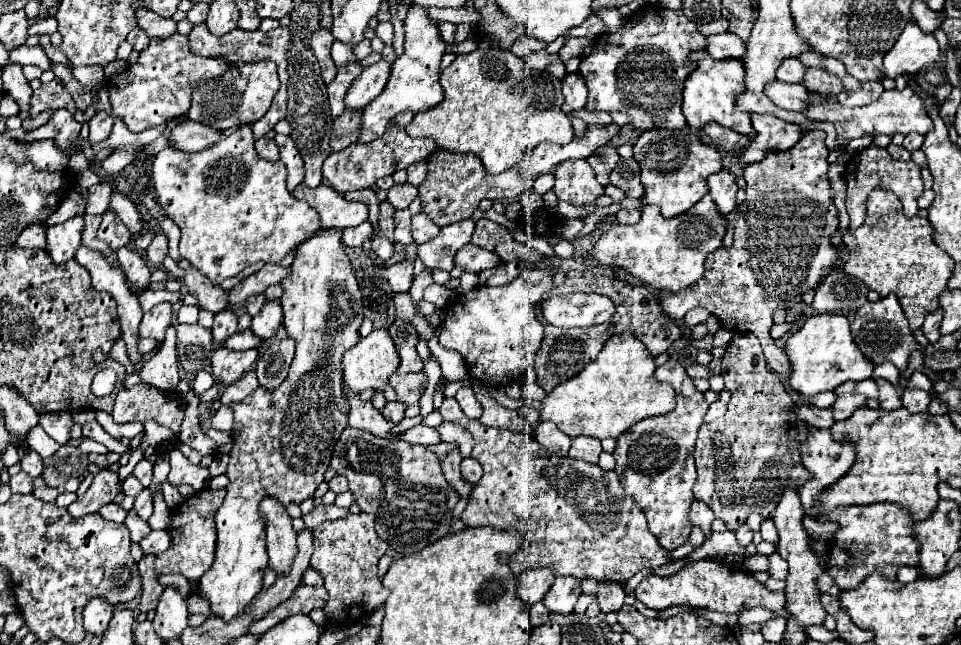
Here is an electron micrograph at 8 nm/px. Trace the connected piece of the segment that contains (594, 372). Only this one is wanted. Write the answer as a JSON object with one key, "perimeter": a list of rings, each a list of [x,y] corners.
{"perimeter":[[[617,333],[605,343],[597,361],[547,393],[541,401],[539,421],[553,421],[569,437],[591,435],[595,439],[617,439],[637,421],[673,411],[675,391],[655,381],[655,367],[655,359],[647,355],[643,343],[633,333]]]}

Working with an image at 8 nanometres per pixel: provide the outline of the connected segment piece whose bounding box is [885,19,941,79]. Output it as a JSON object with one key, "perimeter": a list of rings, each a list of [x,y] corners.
{"perimeter":[[[909,19],[905,31],[885,55],[885,77],[895,79],[897,75],[917,75],[931,61],[939,61],[939,43],[933,33],[923,33],[915,19]]]}

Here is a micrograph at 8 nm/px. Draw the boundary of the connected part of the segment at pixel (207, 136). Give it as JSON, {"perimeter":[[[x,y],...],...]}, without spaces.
{"perimeter":[[[183,121],[181,125],[175,127],[173,131],[173,147],[181,151],[199,151],[207,149],[223,139],[223,133],[219,129],[207,127],[197,121]]]}

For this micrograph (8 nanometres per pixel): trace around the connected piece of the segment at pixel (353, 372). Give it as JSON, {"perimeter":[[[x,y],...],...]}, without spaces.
{"perimeter":[[[375,329],[363,337],[355,347],[347,349],[343,355],[343,379],[351,393],[361,393],[365,389],[385,389],[387,379],[395,373],[399,365],[399,355],[387,329]]]}

